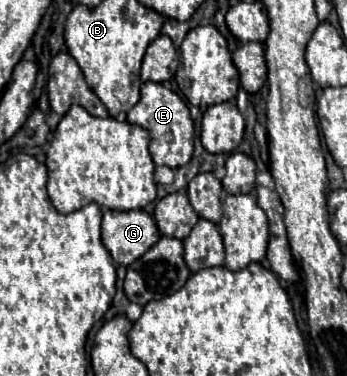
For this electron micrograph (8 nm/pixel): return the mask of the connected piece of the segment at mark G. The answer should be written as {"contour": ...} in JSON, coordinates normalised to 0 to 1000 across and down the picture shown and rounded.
{"contour":[[[297,559],[291,638],[343,707],[372,707],[464,633],[441,580],[418,559]]]}

